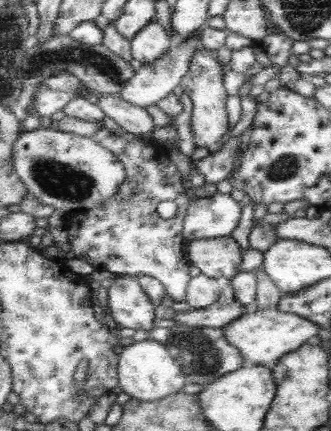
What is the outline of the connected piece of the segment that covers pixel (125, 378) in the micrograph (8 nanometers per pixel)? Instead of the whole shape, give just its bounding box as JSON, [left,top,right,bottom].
[119,338,186,402]

